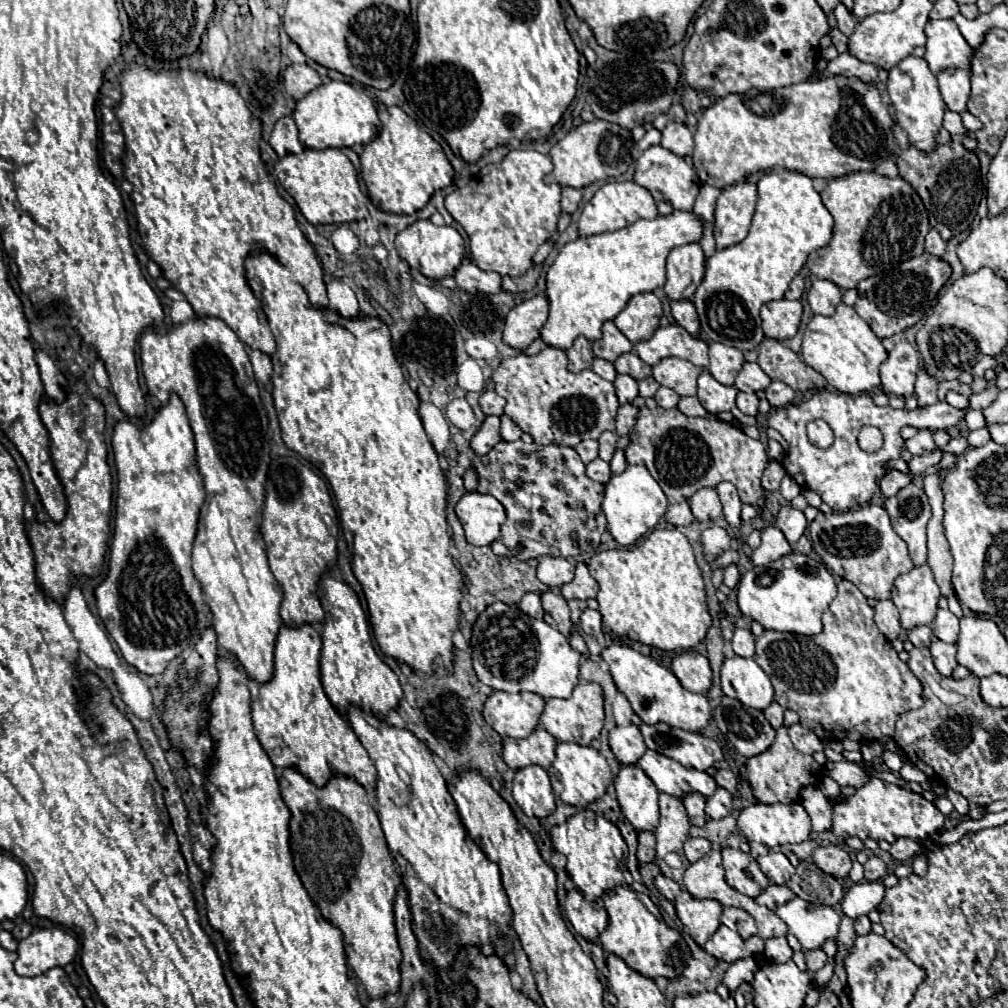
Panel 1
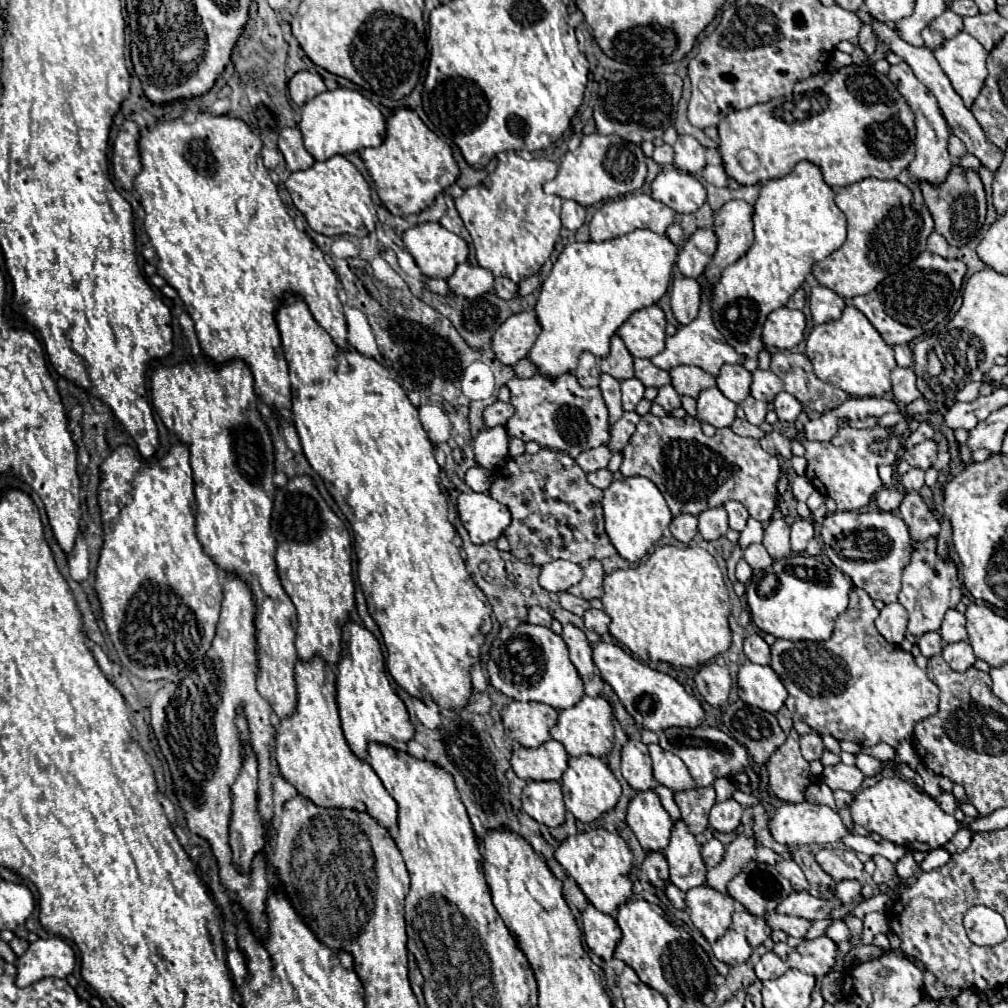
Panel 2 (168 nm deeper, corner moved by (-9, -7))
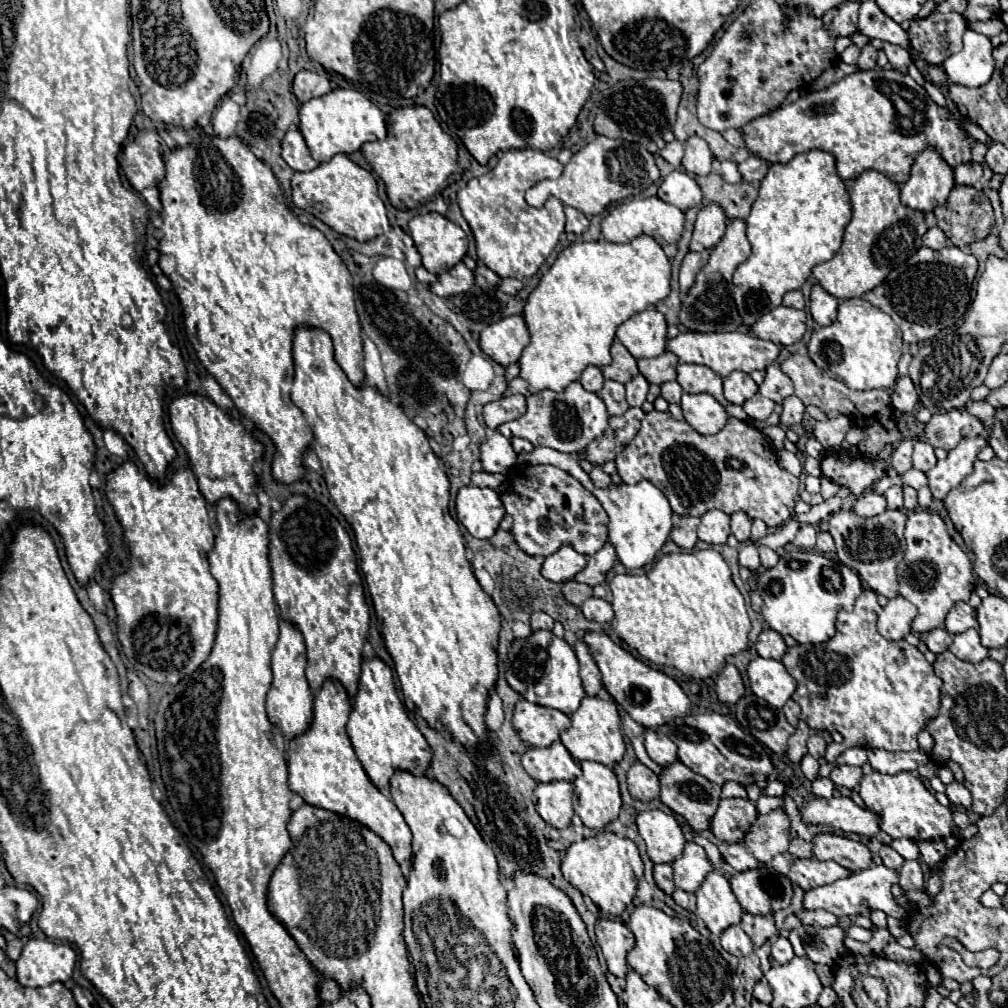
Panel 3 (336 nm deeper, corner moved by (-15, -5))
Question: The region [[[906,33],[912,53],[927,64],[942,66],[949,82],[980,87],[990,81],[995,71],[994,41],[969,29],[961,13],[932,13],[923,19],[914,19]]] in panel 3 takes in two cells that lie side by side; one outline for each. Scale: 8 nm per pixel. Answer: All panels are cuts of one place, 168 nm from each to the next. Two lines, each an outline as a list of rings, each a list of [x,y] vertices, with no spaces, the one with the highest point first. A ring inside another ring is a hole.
[[[932,13],[923,19],[914,19],[906,33],[914,55],[927,64],[942,66],[947,57],[963,49],[963,36],[966,29],[969,29],[969,26],[961,13]]]
[[[966,29],[963,49],[947,57],[942,65],[947,81],[965,87],[980,87],[988,83],[995,71],[994,45],[994,41],[985,35]]]

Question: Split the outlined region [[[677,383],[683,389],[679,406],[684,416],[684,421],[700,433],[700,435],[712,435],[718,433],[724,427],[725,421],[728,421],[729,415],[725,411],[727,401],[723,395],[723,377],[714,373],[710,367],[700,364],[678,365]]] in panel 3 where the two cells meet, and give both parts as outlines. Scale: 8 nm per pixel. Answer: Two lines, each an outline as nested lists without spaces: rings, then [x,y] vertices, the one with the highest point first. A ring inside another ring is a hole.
[[[682,363],[678,365],[676,371],[676,381],[682,387],[683,392],[691,394],[708,393],[720,405],[727,405],[723,395],[723,377],[714,373],[710,367]]]
[[[683,392],[679,406],[684,416],[684,421],[700,433],[712,435],[718,433],[728,421],[729,415],[725,407],[720,405],[708,393],[691,394]]]

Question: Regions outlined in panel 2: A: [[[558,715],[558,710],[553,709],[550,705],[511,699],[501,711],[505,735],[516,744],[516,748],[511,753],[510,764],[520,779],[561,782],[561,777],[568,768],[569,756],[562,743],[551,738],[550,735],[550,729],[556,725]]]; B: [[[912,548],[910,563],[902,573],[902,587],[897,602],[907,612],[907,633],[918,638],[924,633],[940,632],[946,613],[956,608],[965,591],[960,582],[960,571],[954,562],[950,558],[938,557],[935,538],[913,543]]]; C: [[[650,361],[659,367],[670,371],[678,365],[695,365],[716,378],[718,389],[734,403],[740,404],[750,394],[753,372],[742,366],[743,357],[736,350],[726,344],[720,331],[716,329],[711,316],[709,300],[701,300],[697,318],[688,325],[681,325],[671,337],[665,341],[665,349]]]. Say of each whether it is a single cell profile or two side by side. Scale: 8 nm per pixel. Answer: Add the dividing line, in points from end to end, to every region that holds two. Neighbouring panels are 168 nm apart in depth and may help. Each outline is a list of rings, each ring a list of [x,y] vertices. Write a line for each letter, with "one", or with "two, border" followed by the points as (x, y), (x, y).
A: two, border (551, 738), (534, 747), (516, 745)
B: one
C: two, border (741, 364), (726, 363), (719, 370), (716, 378)

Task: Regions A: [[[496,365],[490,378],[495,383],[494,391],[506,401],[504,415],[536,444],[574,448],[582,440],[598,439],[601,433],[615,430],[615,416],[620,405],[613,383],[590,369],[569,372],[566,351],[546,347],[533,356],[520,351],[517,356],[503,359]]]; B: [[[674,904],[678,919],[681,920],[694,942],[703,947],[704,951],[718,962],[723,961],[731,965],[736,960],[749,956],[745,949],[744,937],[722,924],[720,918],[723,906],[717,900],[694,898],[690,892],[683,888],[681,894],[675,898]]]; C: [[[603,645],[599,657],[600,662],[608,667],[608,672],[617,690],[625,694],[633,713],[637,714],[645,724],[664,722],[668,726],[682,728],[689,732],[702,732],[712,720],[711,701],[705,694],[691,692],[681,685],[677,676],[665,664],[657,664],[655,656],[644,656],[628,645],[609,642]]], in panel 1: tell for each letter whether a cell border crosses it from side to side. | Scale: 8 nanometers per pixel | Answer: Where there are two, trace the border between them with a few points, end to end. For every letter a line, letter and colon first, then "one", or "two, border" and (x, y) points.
A: one
B: two, border (721, 922), (704, 942), (703, 946)
C: one

